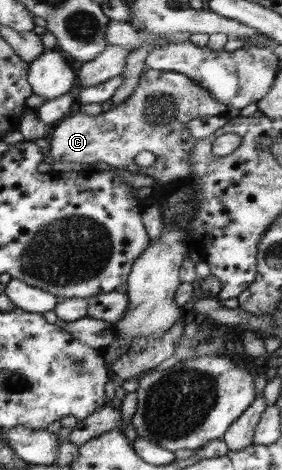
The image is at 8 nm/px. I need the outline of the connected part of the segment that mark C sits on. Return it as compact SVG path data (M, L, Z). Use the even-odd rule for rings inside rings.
M148 69L141 75L135 91L110 110L97 116L79 112L54 125L49 153L55 162L103 162L117 170L144 174L155 179L159 185L165 185L190 175L193 143L189 143L187 123L200 115L227 115L230 109L183 73ZM142 151L155 154L157 160L151 167L141 169L135 163L135 157Z

